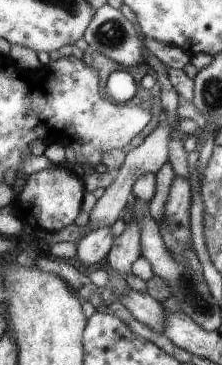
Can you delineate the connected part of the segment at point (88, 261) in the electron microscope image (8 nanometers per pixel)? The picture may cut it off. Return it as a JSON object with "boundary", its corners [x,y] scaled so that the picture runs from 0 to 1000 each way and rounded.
{"boundary":[[[495,622],[441,625],[378,647],[347,666],[342,710],[401,729],[468,718],[518,663]]]}

